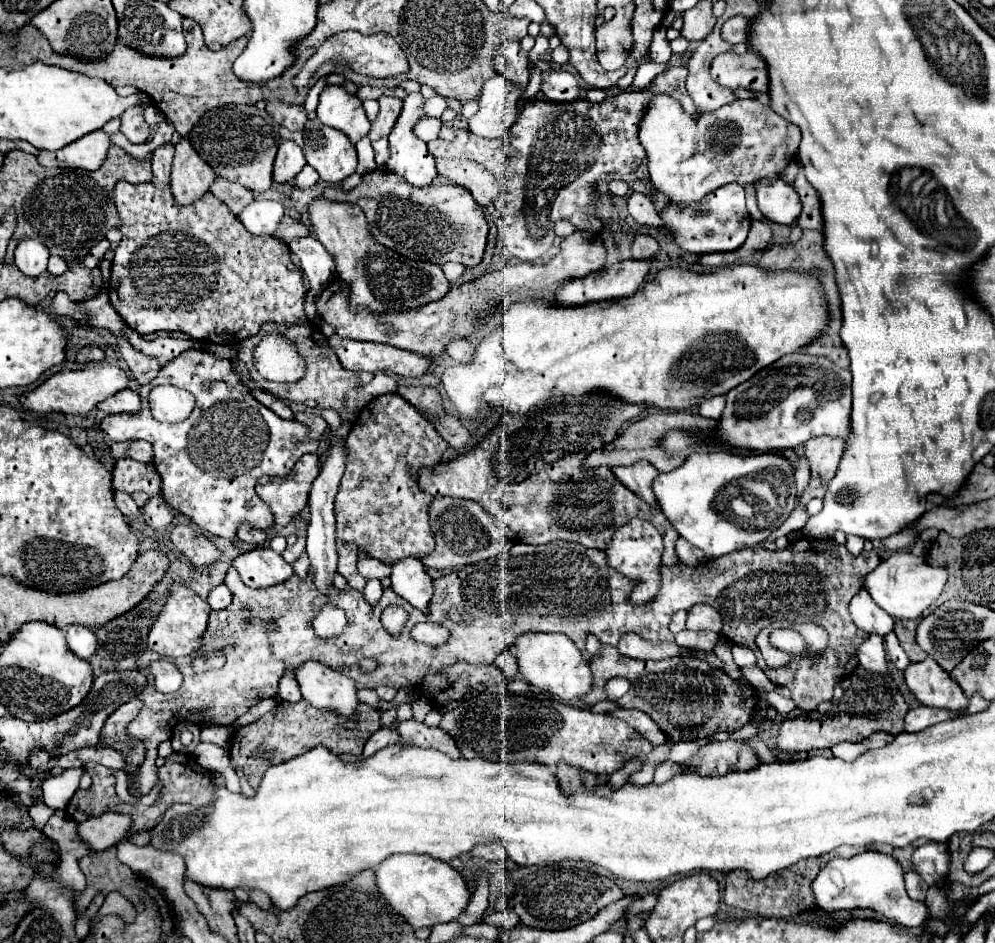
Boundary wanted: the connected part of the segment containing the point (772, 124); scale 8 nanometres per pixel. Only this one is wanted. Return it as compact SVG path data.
M657 95L649 101L645 117L639 129L639 141L647 151L649 161L649 175L657 191L665 193L671 203L689 205L701 201L707 193L727 185L727 183L755 183L761 179L775 179L781 177L787 163L797 155L797 147L801 141L801 131L797 125L785 121L781 115L773 113L771 107L759 101L745 101L737 99L721 109L705 115L687 115L681 105L667 97Z

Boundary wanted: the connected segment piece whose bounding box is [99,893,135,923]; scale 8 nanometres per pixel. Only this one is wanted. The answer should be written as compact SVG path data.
M109 893L107 895L107 899L105 899L105 903L101 905L101 909L99 909L99 915L103 917L103 915L123 915L123 909L125 909L125 921L127 923L133 923L133 917L135 917L135 907L133 907L133 903L129 903L123 895L119 895L119 893Z

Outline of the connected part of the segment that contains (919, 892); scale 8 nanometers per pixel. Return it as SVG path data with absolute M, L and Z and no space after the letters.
M909 871L904 875L905 887L908 895L917 901L925 901L929 886L915 871Z

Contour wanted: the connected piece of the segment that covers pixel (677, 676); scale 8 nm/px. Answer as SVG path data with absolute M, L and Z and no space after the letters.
M601 645L599 655L591 657L589 667L593 673L593 703L605 699L605 681L621 675L631 683L627 695L621 697L621 707L639 709L651 715L671 741L681 741L681 737L683 741L705 739L715 731L737 731L749 721L749 715L759 701L757 691L753 687L743 689L721 669L713 669L705 661L695 657L639 661L621 655L611 645Z

